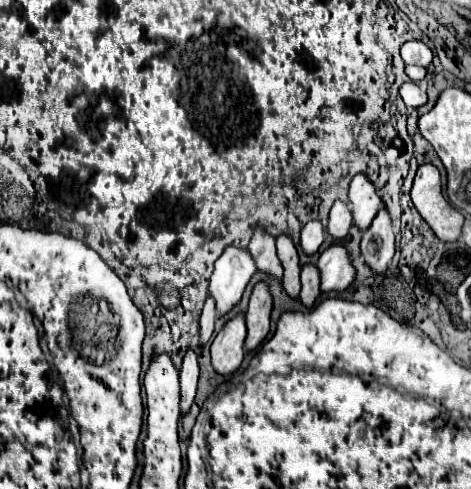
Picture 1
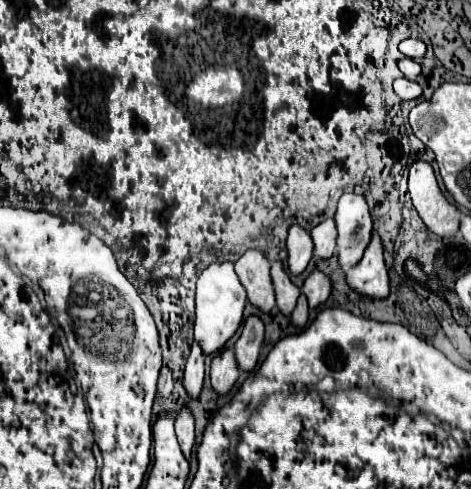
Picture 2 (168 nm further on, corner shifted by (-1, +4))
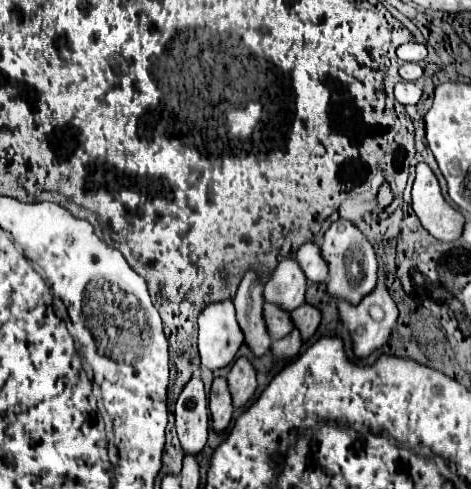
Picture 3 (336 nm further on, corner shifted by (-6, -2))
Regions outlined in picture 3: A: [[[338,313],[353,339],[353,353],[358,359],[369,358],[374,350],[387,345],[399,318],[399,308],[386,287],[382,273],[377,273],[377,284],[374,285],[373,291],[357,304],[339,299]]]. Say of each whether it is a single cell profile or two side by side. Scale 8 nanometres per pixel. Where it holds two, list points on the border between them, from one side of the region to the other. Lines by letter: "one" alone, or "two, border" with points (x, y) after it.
A: one

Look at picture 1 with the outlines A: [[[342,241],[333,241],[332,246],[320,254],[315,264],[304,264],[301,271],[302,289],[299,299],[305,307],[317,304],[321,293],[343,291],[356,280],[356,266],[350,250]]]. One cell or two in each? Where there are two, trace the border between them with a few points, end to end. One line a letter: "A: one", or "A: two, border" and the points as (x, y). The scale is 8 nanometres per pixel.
A: two, border (316, 263), (315, 265), (320, 272), (319, 287), (321, 292)

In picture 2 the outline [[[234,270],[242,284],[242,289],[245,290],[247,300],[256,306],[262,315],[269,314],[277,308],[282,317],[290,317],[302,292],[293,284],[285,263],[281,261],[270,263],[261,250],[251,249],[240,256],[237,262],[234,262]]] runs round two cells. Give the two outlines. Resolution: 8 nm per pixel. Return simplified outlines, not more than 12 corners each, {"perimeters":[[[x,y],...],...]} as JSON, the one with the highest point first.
{"perimeters":[[[251,249],[234,262],[247,300],[276,308],[270,262]],[[270,263],[276,308],[290,317],[300,288],[293,284],[285,263]]]}

